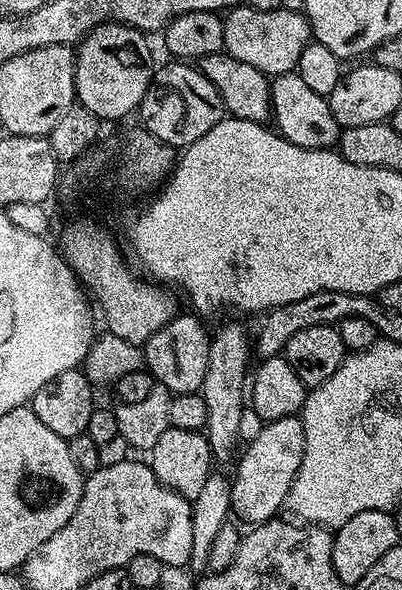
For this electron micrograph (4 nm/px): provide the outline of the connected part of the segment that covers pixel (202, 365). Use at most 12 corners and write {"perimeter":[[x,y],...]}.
{"perimeter":[[176,313],[143,343],[142,365],[172,395],[202,391],[211,334]]}

